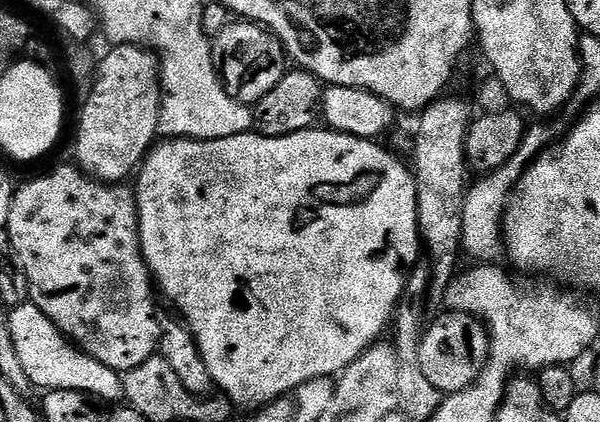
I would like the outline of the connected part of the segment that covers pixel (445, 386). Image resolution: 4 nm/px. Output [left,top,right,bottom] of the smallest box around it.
[419,313,489,395]

